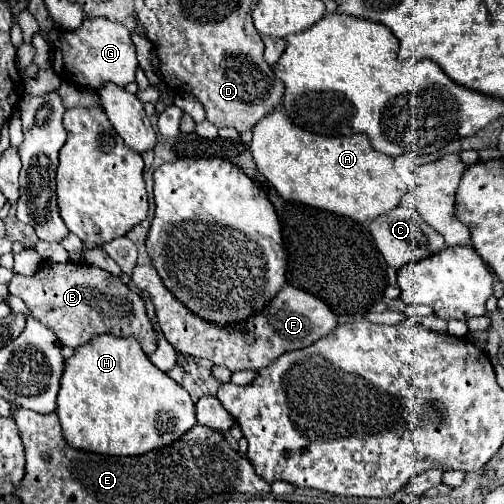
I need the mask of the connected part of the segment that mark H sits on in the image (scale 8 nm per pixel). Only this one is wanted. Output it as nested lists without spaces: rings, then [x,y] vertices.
[[[109,334],[79,346],[65,362],[65,374],[61,376],[61,390],[57,396],[57,418],[63,438],[71,448],[107,456],[141,456],[165,448],[197,424],[189,392],[151,364],[137,340],[113,338]]]

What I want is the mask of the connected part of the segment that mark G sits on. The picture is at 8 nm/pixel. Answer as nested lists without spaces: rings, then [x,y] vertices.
[[[99,16],[83,18],[81,26],[75,30],[65,30],[59,26],[51,28],[47,40],[53,46],[53,70],[61,80],[93,90],[107,82],[117,84],[121,88],[129,82],[135,82],[135,46],[131,42],[131,32],[121,22]]]

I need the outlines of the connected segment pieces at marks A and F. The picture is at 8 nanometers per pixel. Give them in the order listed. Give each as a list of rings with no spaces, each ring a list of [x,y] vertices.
[[[281,108],[257,122],[249,148],[257,170],[275,186],[283,200],[347,216],[359,224],[393,210],[407,190],[393,168],[393,158],[373,150],[365,134],[309,134],[293,126]]]
[[[135,264],[133,268],[133,284],[147,292],[159,318],[159,326],[165,334],[165,338],[179,350],[191,356],[205,358],[213,364],[225,366],[231,372],[235,370],[259,370],[261,366],[269,366],[273,358],[279,358],[279,354],[285,354],[289,350],[299,350],[309,344],[313,344],[317,338],[323,334],[329,334],[333,326],[337,326],[337,316],[315,296],[307,294],[305,290],[299,290],[291,284],[285,284],[265,306],[263,310],[257,310],[251,318],[249,324],[253,326],[255,332],[255,342],[247,344],[241,338],[241,332],[237,332],[231,326],[219,326],[215,322],[203,320],[195,316],[183,302],[179,302],[161,282],[157,270],[151,264]]]

